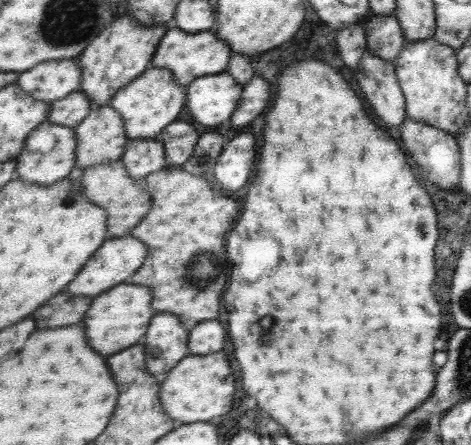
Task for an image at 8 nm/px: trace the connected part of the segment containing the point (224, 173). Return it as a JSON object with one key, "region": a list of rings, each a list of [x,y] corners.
{"region":[[[240,133],[222,148],[211,181],[222,191],[238,191],[246,185],[254,163],[254,139],[250,133]]]}

